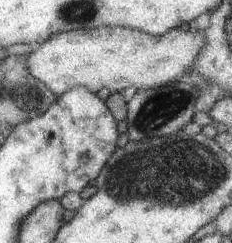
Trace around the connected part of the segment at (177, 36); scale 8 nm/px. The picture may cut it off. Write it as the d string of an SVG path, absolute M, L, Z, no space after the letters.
M101 26L53 34L25 57L28 72L58 97L68 89L79 86L95 94L102 87L106 87L110 92L122 92L129 85L135 86L137 90L169 85L193 67L193 59L202 44L203 35L199 31L181 31L179 27L155 37L128 27Z

